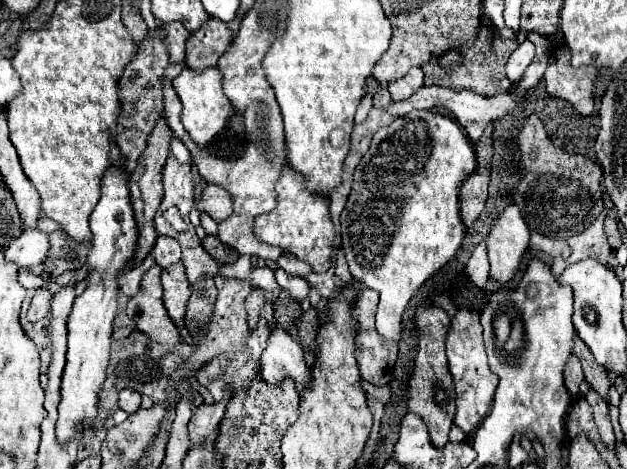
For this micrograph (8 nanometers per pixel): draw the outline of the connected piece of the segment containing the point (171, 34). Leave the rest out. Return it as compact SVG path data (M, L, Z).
M170 23L170 25L162 25L162 27L166 31L166 45L170 51L170 63L184 65L186 39L190 37L190 33L186 31L186 27L182 27L182 23Z

